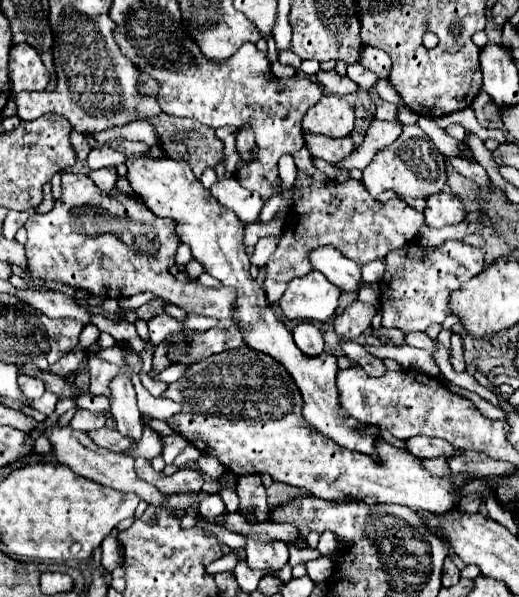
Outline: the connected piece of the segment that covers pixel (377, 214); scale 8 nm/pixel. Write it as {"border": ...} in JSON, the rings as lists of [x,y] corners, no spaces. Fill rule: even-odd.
{"border":[[[294,154],[294,162],[298,170],[304,172],[304,176],[298,176],[294,182],[294,186],[300,190],[292,208],[292,220],[296,222],[296,226],[288,226],[284,230],[276,252],[266,262],[264,276],[264,290],[268,294],[268,302],[274,306],[278,304],[290,280],[306,276],[312,270],[312,264],[308,262],[310,250],[332,244],[356,264],[368,264],[374,260],[384,260],[390,250],[398,250],[404,244],[412,242],[420,224],[424,222],[424,214],[414,210],[400,198],[392,198],[386,204],[376,202],[358,180],[326,186],[328,178],[312,166],[310,154]]]}

